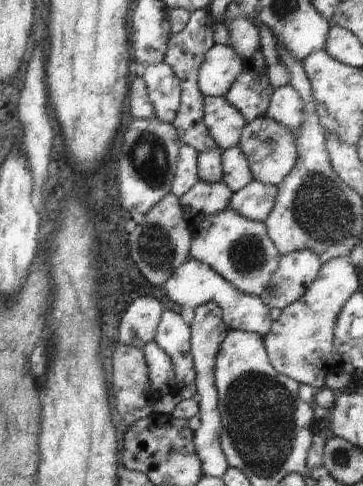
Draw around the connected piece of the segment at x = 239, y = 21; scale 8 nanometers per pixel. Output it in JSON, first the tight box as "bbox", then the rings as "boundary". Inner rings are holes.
{"bbox":[227,16,261,60],"boundary":[[[237,16],[227,22],[227,32],[229,32],[229,41],[227,46],[231,46],[237,54],[244,60],[249,60],[255,56],[255,52],[261,52],[259,44],[259,30],[251,19]]]}

